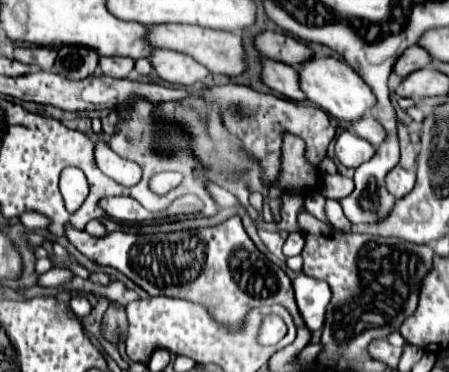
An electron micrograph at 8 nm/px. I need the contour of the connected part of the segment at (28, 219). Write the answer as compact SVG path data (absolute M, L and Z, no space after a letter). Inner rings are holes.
M23 213L19 219L27 229L41 229L41 227L49 225L49 219L41 217L39 213Z

